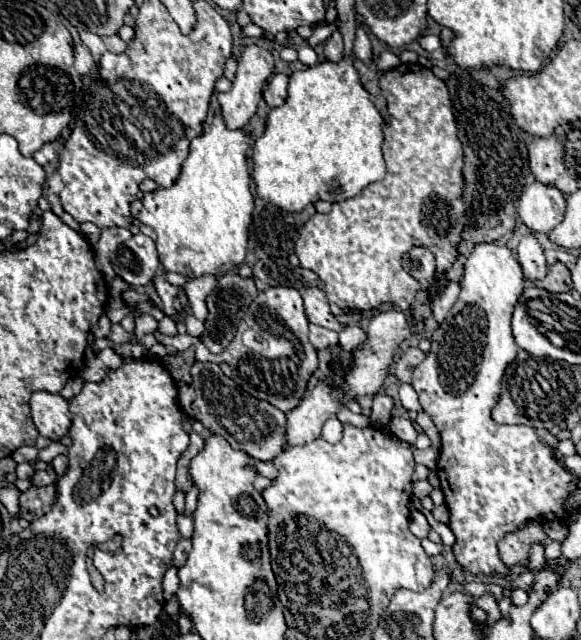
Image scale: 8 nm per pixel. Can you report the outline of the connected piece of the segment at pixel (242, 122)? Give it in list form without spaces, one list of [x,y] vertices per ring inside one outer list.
[[[254,44],[246,46],[242,56],[238,58],[238,70],[236,70],[236,78],[232,82],[232,88],[226,94],[218,94],[220,112],[222,112],[226,128],[240,130],[240,128],[244,128],[248,124],[248,120],[256,114],[256,106],[258,106],[260,98],[262,98],[262,86],[272,76],[272,72],[274,72],[272,54],[258,48],[258,46],[254,46]]]

